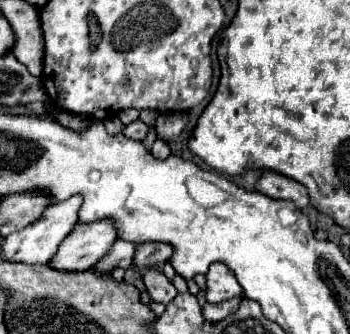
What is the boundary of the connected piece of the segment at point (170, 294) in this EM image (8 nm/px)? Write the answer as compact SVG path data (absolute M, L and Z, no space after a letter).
M148 268L146 274L142 276L144 284L146 284L146 290L150 294L150 298L154 302L162 302L162 304L168 304L176 298L178 290L174 288L174 284L164 276L164 272L156 270L156 268Z

